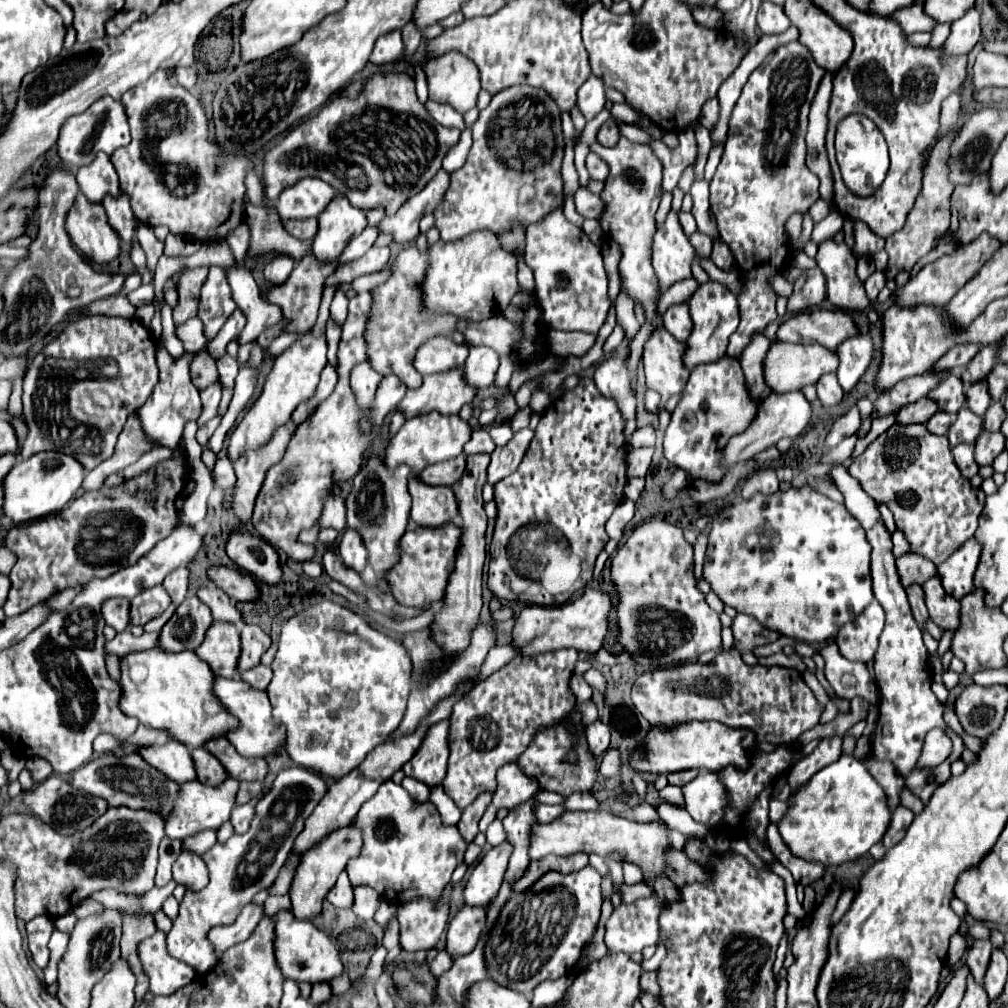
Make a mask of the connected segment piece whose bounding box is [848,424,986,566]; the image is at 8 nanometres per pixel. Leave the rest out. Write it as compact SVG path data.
M922 424L912 426L892 426L888 432L878 436L864 454L860 454L848 468L850 476L856 478L866 494L876 502L886 504L896 520L896 528L904 532L906 540L912 546L912 552L922 554L926 560L936 566L944 562L962 542L974 536L978 526L978 514L986 502L986 494L980 488L974 488L968 478L962 478L958 466L954 464L948 438L934 436Z

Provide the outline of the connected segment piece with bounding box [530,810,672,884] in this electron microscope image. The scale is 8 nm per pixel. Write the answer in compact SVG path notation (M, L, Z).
M598 810L598 812L566 812L558 820L550 824L536 824L532 828L532 840L530 840L530 858L538 860L548 854L556 856L570 856L576 852L594 852L600 856L620 854L624 862L636 864L642 874L644 882L650 884L652 880L666 876L668 866L668 850L670 850L670 838L668 838L668 826L662 822L632 822L626 818L618 818L610 812Z

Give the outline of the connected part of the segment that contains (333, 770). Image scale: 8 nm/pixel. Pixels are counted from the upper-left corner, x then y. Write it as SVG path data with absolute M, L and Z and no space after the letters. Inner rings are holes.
M320 602L292 616L280 632L278 652L272 662L272 682L268 698L276 726L284 726L284 750L294 764L338 780L358 768L366 754L390 736L390 730L402 722L414 666L400 640L394 640L374 628L364 618L340 604Z

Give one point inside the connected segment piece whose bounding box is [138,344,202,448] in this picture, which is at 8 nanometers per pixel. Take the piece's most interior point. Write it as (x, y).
(174, 401)

